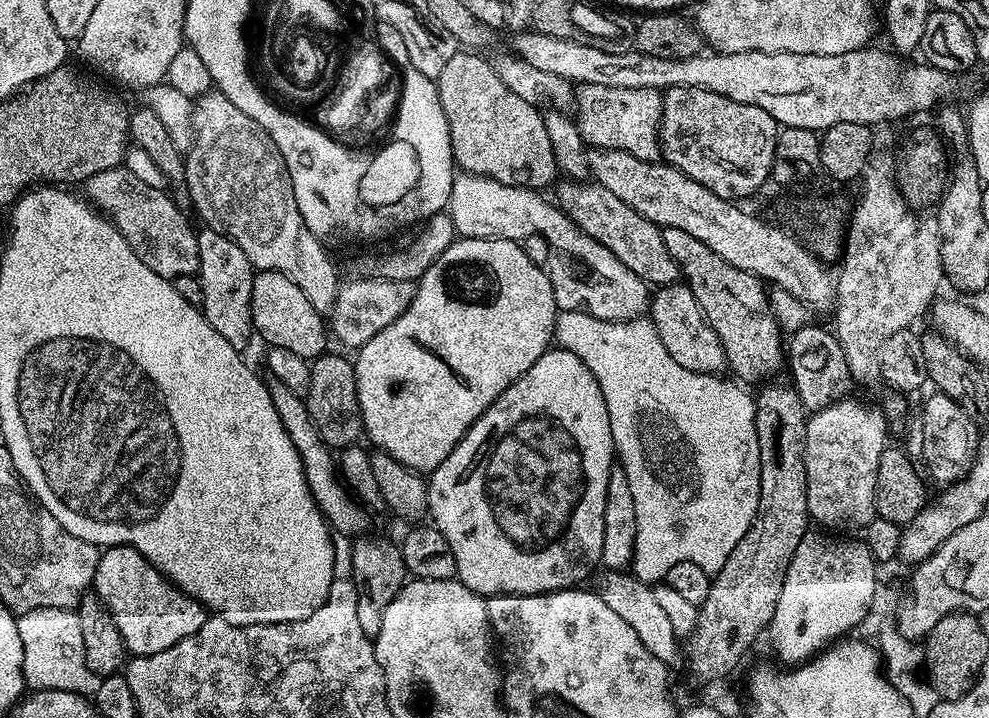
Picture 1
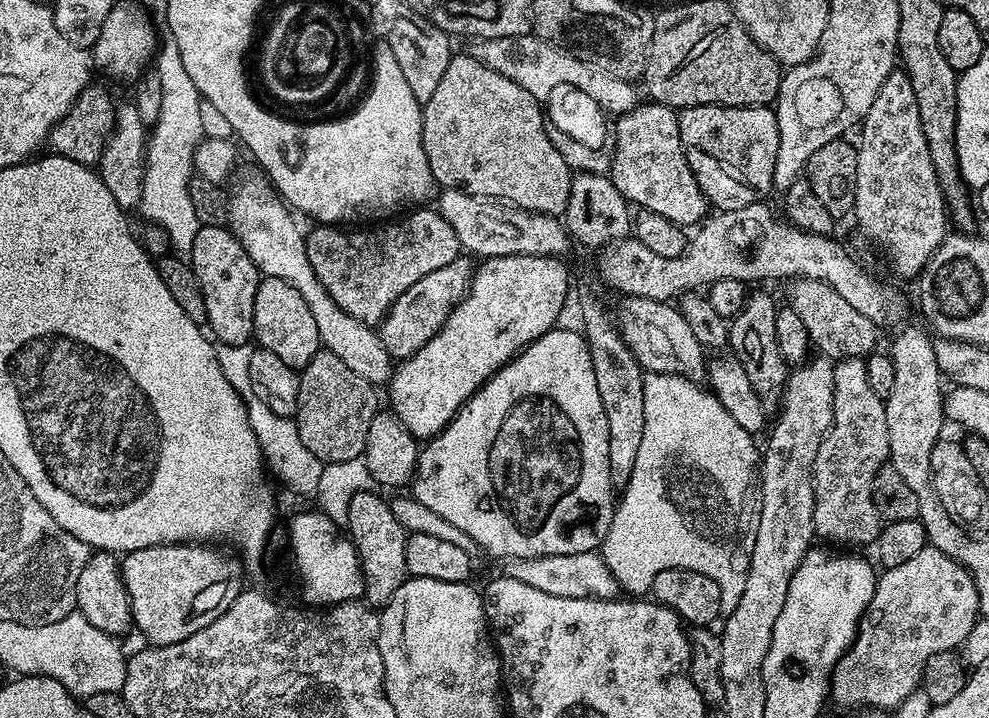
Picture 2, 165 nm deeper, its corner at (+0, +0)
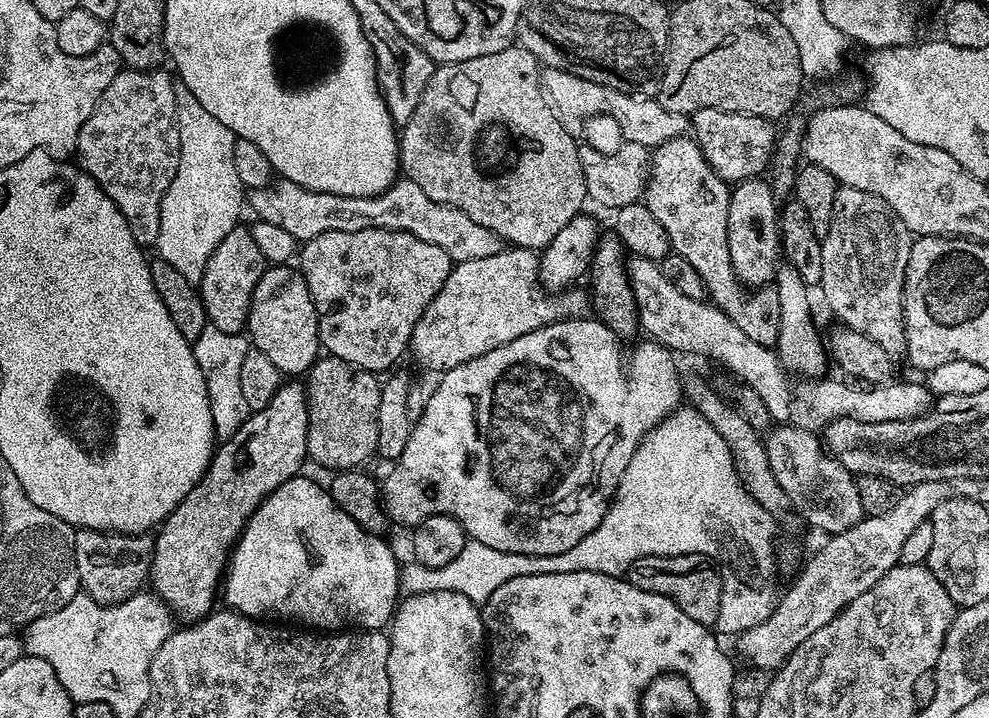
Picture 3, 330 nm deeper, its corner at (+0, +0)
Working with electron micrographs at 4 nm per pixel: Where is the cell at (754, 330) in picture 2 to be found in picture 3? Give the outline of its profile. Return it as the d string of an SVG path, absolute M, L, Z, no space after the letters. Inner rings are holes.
M767 179L741 180L729 191L726 238L730 246L730 266L734 266L734 274L745 288L763 288L775 281L776 272L782 267L780 208Z

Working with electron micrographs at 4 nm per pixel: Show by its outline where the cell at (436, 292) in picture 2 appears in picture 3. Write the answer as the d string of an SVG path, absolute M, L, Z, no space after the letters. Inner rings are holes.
M505 246L490 258L474 258L470 262L453 263L452 272L442 282L442 290L434 294L430 306L418 318L412 331L410 356L435 374L449 372L470 358L490 354L522 334L530 334L547 324L569 317L585 315L589 297L580 290L558 293L547 291L540 282L540 258L533 249Z

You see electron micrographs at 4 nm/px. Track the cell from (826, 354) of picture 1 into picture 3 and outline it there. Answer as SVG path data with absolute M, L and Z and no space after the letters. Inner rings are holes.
M687 135L662 142L651 153L650 179L644 187L642 202L662 222L671 251L676 252L702 278L708 291L707 299L747 334L758 346L775 349L782 313L778 290L774 286L745 288L730 266L730 246L726 238L729 185L706 162L695 139Z

